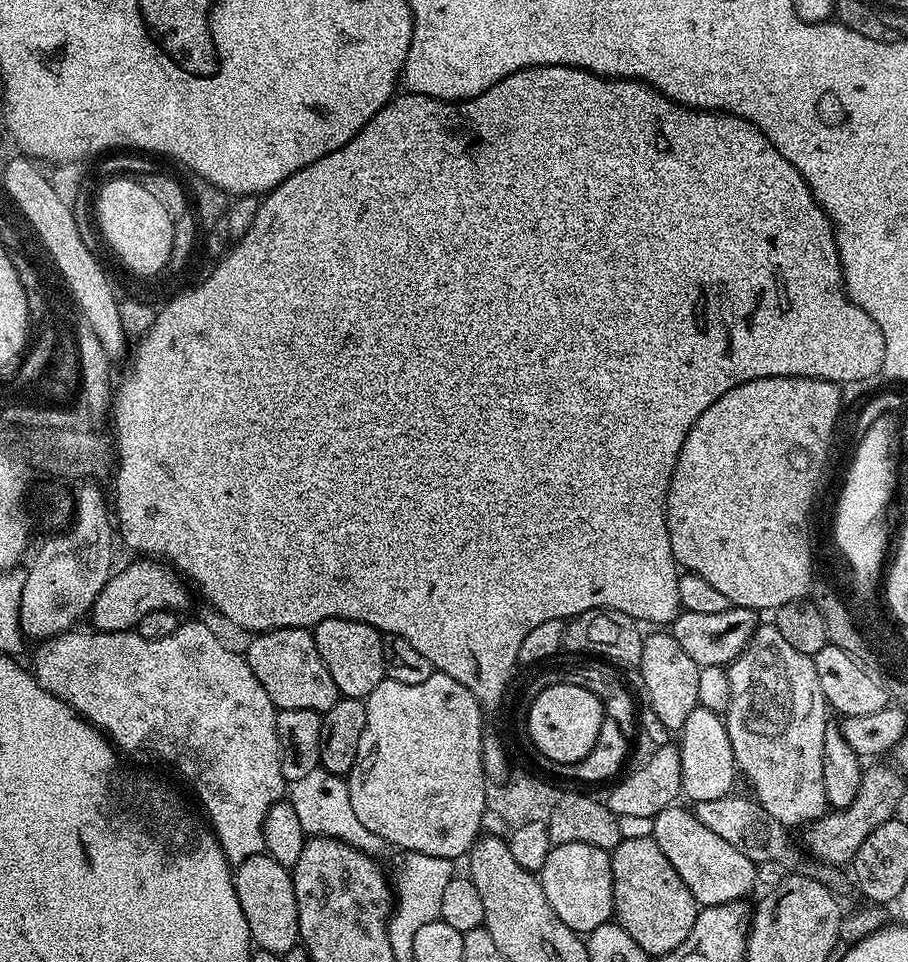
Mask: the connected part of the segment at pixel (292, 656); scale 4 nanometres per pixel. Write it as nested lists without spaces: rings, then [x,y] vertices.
[[[275,628],[253,635],[248,642],[246,659],[250,670],[254,670],[254,678],[262,682],[262,690],[270,694],[277,709],[314,710],[323,714],[341,698],[309,629]]]

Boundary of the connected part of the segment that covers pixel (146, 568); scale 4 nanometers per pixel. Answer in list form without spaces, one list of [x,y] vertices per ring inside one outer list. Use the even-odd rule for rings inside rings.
[[[136,558],[133,564],[124,569],[113,571],[106,586],[92,604],[90,613],[91,627],[97,632],[126,632],[137,627],[144,614],[156,610],[178,610],[188,604],[187,583],[167,563],[156,558]]]

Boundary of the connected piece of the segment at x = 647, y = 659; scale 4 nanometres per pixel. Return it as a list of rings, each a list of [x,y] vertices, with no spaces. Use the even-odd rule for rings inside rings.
[[[652,630],[644,636],[642,658],[638,665],[640,680],[648,691],[646,703],[654,708],[655,717],[669,733],[679,733],[680,728],[690,718],[690,710],[700,703],[698,680],[701,668],[696,665],[694,658],[689,658],[682,651],[682,646],[674,642],[671,631]]]

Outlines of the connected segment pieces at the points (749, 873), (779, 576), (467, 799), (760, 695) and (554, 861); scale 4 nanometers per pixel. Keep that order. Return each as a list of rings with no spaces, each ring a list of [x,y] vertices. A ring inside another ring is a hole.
[[[673,806],[653,816],[652,839],[662,846],[662,854],[670,858],[670,866],[678,870],[678,878],[686,882],[690,894],[694,894],[697,905],[718,906],[745,899],[756,884],[757,865],[746,858],[737,847],[730,846],[725,839],[704,826],[695,813],[688,808]]]
[[[780,376],[747,380],[726,390],[726,394],[718,398],[718,402],[706,406],[698,422],[694,422],[690,434],[686,434],[686,442],[682,442],[682,450],[676,459],[672,481],[668,487],[668,501],[664,507],[670,534],[670,550],[683,571],[693,572],[706,578],[710,586],[717,588],[721,594],[726,594],[729,605],[753,610],[761,610],[760,608],[775,610],[786,606],[786,602],[803,600],[809,595],[814,567],[812,544],[808,541],[808,515],[814,511],[814,505],[810,503],[809,497],[812,494],[813,481],[816,481],[817,471],[821,466],[821,457],[824,457],[825,441],[828,441],[832,419],[841,419],[842,416],[840,392],[842,392],[841,385],[829,380],[823,380],[821,383],[813,380],[789,381]]]
[[[433,671],[432,676],[426,678],[426,682],[418,682],[415,686],[386,678],[382,682],[378,682],[378,686],[374,686],[374,690],[366,697],[364,704],[366,726],[362,730],[361,741],[358,742],[356,761],[353,762],[353,768],[346,775],[350,790],[350,806],[358,817],[358,822],[362,822],[362,826],[366,826],[366,830],[370,830],[370,834],[378,834],[378,838],[382,838],[385,845],[392,847],[393,844],[394,847],[400,848],[399,850],[404,852],[430,854],[434,858],[446,858],[453,862],[459,861],[459,856],[460,859],[467,857],[468,853],[472,851],[472,845],[481,835],[486,811],[486,777],[482,766],[482,750],[486,735],[486,729],[484,729],[485,709],[480,707],[474,694],[470,694],[470,690],[466,686],[462,686],[462,682],[454,682],[454,678],[450,678],[445,672],[437,671]]]
[[[761,623],[746,650],[738,654],[733,664],[727,665],[726,671],[730,700],[723,717],[739,775],[748,779],[751,795],[778,822],[785,826],[811,824],[828,808],[826,790],[822,790],[822,742],[830,726],[830,709],[822,694],[822,685],[818,683],[818,670],[814,670],[812,657],[802,654],[802,650],[794,650],[794,646],[782,638],[775,623]]]
[[[586,842],[555,845],[538,875],[542,890],[546,890],[546,902],[550,902],[554,914],[558,914],[558,918],[562,918],[562,922],[566,922],[566,926],[570,926],[574,931],[587,934],[613,919],[612,857],[598,846]]]

